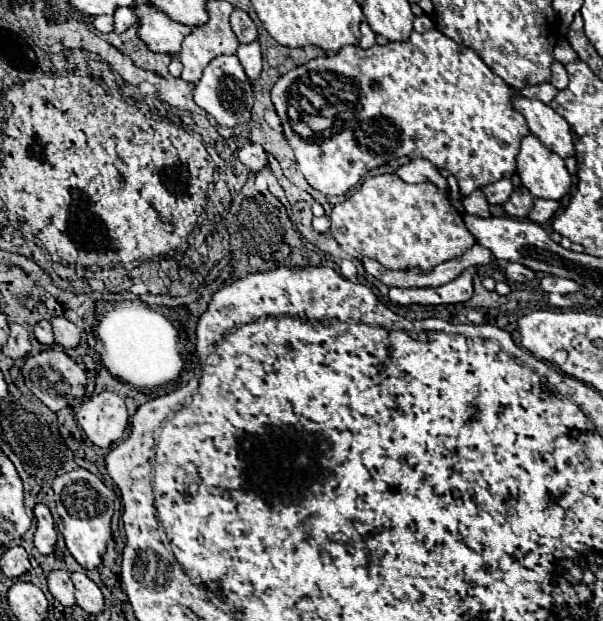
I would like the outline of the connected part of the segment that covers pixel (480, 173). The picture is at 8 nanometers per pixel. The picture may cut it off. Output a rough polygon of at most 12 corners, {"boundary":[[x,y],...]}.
{"boundary":[[437,28],[343,46],[271,100],[341,196],[425,158],[461,196],[517,172],[511,88]]}

